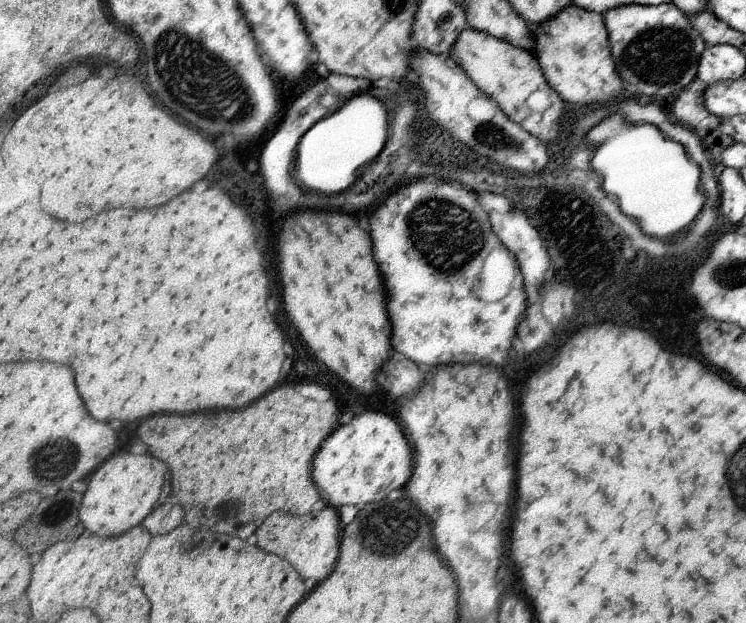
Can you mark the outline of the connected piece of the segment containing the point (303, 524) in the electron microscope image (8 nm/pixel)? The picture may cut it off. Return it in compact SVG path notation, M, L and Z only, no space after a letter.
M330 505L322 510L314 510L312 514L291 515L284 511L276 511L272 518L266 518L262 526L256 530L256 546L268 553L275 554L290 562L292 568L304 578L312 578L314 582L326 580L334 570L340 553L340 520L338 512Z

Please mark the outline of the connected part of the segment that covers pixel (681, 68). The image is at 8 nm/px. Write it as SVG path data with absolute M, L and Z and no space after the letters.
M674 1L650 6L618 6L604 12L603 19L608 24L608 42L611 42L616 74L620 74L627 86L642 90L646 96L666 98L672 90L680 93L696 77L700 54L708 44Z

